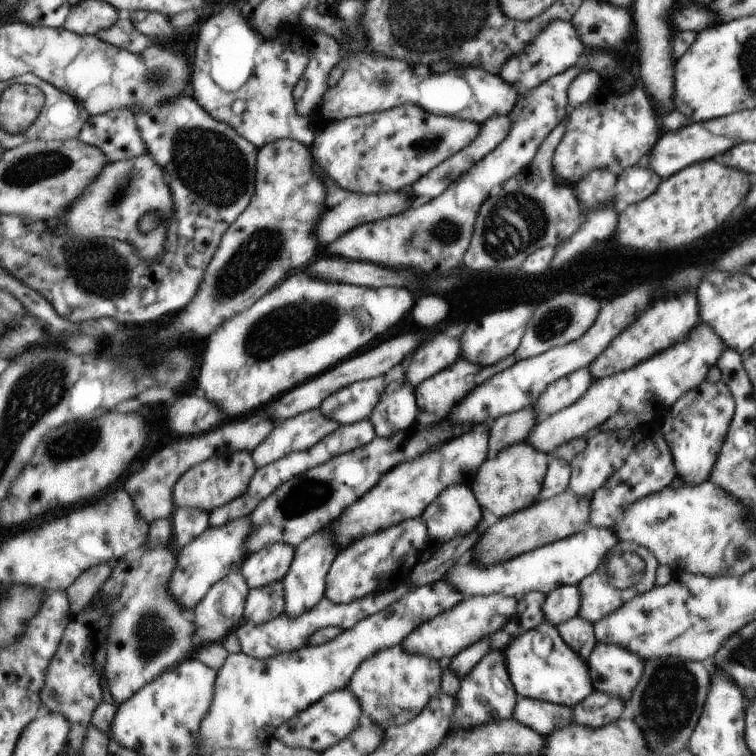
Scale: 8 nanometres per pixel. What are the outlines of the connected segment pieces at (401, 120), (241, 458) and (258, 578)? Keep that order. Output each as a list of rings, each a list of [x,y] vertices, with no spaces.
[[[403,104],[366,115],[345,117],[316,128],[310,152],[317,166],[340,189],[359,194],[377,194],[407,190],[419,177],[430,172],[458,150],[465,149],[477,137],[481,126],[471,121],[434,115],[416,104]]]
[[[229,451],[218,457],[210,458],[195,465],[187,473],[183,473],[177,484],[173,486],[172,500],[174,506],[184,509],[196,509],[209,514],[213,509],[226,505],[234,498],[241,497],[249,488],[251,477],[257,472],[257,465],[251,454],[245,451]]]
[[[273,543],[246,556],[239,571],[249,589],[260,589],[281,581],[293,564],[294,547],[287,543]]]

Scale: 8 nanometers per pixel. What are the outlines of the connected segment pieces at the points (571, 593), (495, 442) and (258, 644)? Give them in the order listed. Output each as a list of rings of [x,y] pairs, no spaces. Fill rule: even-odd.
[[[576,585],[558,586],[547,593],[541,603],[544,620],[556,627],[559,623],[575,617],[581,606],[579,593]]]
[[[523,408],[497,417],[489,424],[488,454],[493,458],[500,450],[523,443],[531,428],[535,426],[537,418],[534,408]]]
[[[403,584],[381,593],[367,595],[366,597],[360,598],[358,601],[353,601],[346,605],[332,603],[324,596],[313,609],[304,612],[295,619],[281,614],[277,618],[260,625],[242,621],[235,630],[233,630],[233,634],[240,642],[240,650],[243,654],[253,657],[254,659],[267,660],[279,653],[291,653],[299,651],[305,646],[309,646],[309,636],[319,631],[320,628],[339,627],[342,629],[350,629],[356,622],[387,608],[389,604],[405,596],[409,590],[410,587]]]

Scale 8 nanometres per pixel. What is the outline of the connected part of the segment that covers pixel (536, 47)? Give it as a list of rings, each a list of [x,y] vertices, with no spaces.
[[[554,20],[544,28],[517,55],[509,57],[502,65],[499,76],[509,85],[514,86],[519,95],[529,89],[534,89],[554,77],[557,73],[571,68],[579,56],[583,54],[583,42],[578,38],[574,26],[566,20]]]

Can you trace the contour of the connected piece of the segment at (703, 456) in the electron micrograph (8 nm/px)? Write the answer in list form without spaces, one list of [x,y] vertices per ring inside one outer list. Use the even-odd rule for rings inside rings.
[[[705,380],[695,389],[683,393],[673,406],[668,409],[668,417],[662,423],[661,431],[657,433],[669,447],[676,476],[683,481],[683,485],[695,486],[708,480],[711,474],[711,466],[718,460],[726,433],[729,432],[730,422],[734,414],[734,397],[727,384],[719,380],[710,383]]]

